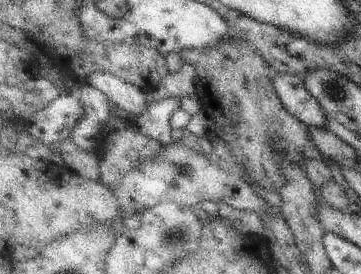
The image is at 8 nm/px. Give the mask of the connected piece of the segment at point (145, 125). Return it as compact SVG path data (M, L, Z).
M170 97L162 103L154 103L150 111L138 118L141 131L162 141L164 146L171 145L173 118L181 108L182 97Z

